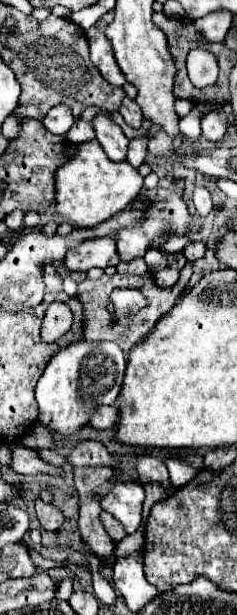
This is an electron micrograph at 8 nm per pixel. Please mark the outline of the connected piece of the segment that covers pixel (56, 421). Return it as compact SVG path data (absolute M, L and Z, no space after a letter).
M75 342L55 354L47 364L43 376L35 388L35 400L39 408L39 424L49 428L57 436L77 434L89 424L95 408L113 404L119 398L125 376L125 356L113 342Z

